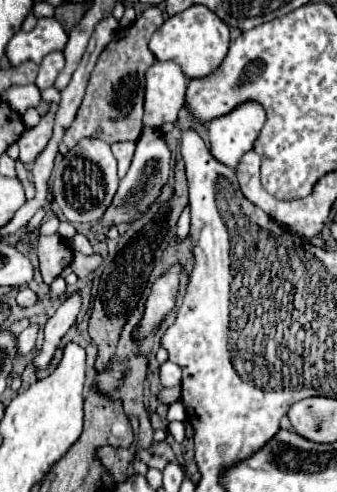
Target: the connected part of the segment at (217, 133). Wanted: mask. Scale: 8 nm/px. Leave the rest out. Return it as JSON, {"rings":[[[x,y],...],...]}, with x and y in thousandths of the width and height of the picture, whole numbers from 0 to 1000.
{"rings":[[[751,205],[709,213],[709,222],[691,222],[674,238],[644,238],[620,250],[626,315],[650,331],[697,343],[715,319],[751,303],[780,246],[786,230],[774,213],[757,213]]]}

